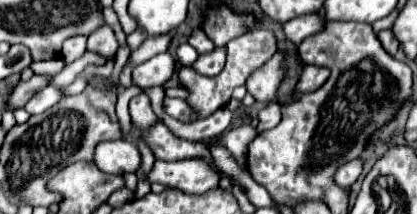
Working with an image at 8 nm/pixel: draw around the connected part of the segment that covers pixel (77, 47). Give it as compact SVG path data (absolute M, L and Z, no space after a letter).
M74 36L74 38L68 38L64 42L64 48L62 48L62 58L66 64L78 60L86 50L86 36Z

